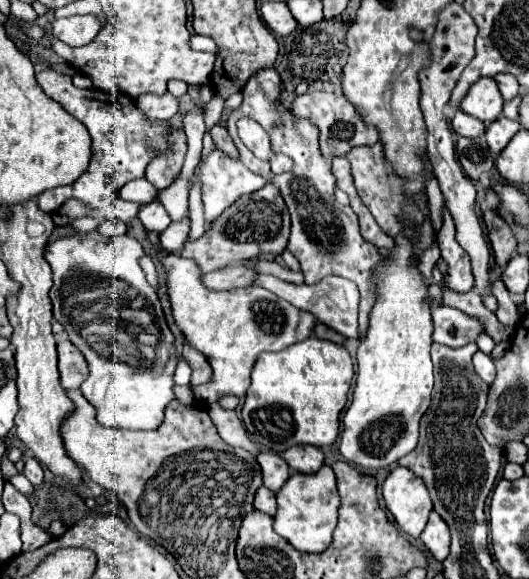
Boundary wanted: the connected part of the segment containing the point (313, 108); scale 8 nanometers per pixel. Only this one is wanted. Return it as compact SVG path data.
M305 93L305 95L299 95L293 101L289 111L291 111L291 115L295 115L299 119L307 119L313 125L317 125L317 129L319 129L319 149L321 149L321 155L325 159L343 157L353 147L377 143L377 131L375 129L365 129L365 125L361 125L361 117L357 117L353 105L349 105L349 101L345 101L343 95L339 97L339 95L333 95L333 93Z

